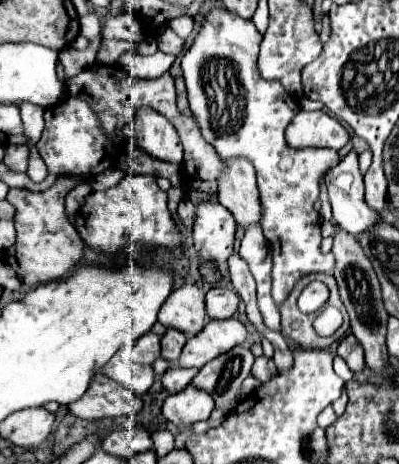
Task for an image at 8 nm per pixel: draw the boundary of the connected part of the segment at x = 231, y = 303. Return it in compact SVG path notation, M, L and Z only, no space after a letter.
M223 287L209 289L205 297L205 309L209 319L229 319L237 313L237 307L239 307L237 293Z

